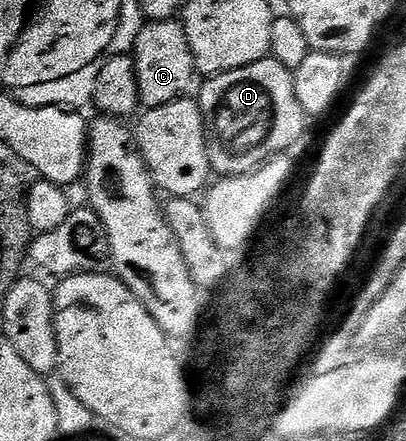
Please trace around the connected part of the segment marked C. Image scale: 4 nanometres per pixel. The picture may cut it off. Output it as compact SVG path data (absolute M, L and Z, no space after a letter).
M180 20L149 21L142 24L131 56L135 63L135 75L139 83L139 99L145 109L163 107L172 101L182 100L197 73L191 55L191 43L187 43L185 26Z

